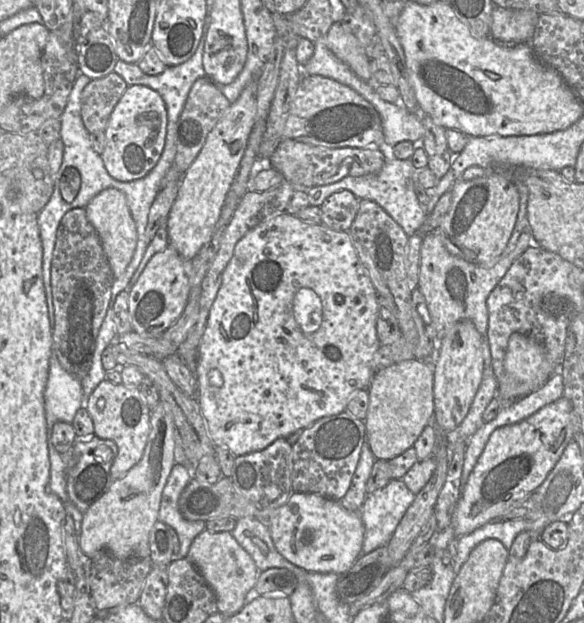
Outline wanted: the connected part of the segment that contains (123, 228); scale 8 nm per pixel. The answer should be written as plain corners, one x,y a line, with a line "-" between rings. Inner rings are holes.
107,188
90,201
85,210
88,220
99,235
114,278
120,277
130,263
137,243
137,228
125,194
118,189

